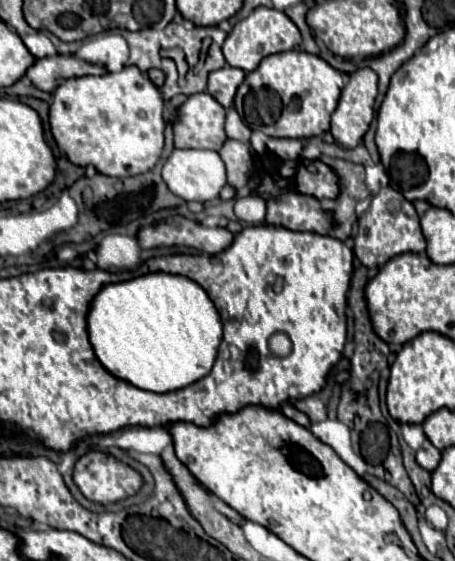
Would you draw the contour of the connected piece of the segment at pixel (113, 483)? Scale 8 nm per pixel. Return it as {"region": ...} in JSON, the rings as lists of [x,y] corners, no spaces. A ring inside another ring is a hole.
{"region":[[[91,450],[83,458],[77,460],[75,472],[73,472],[73,480],[81,488],[83,496],[89,498],[91,502],[97,502],[97,504],[115,504],[115,502],[121,502],[125,498],[131,498],[145,484],[145,478],[133,466],[117,460],[111,454],[99,452],[99,450]]]}

